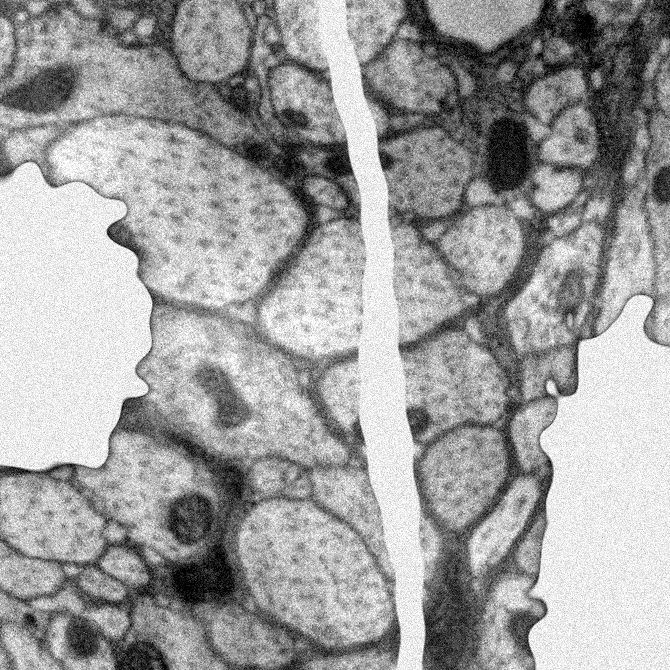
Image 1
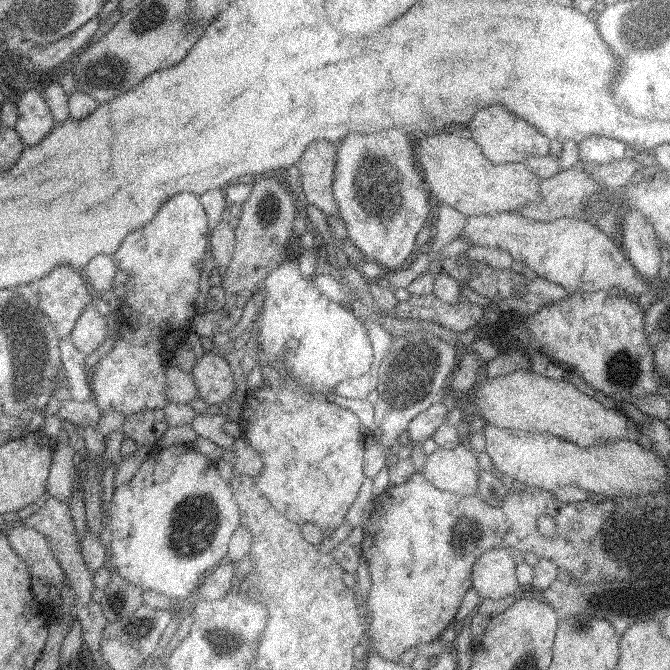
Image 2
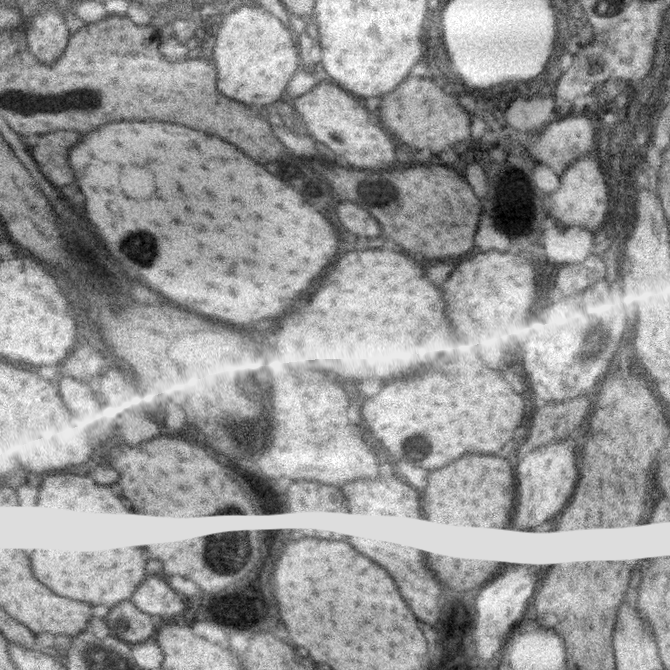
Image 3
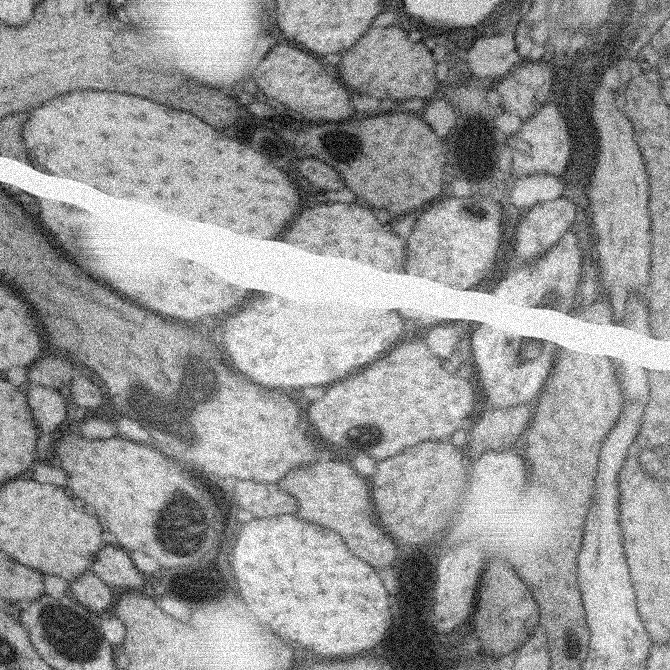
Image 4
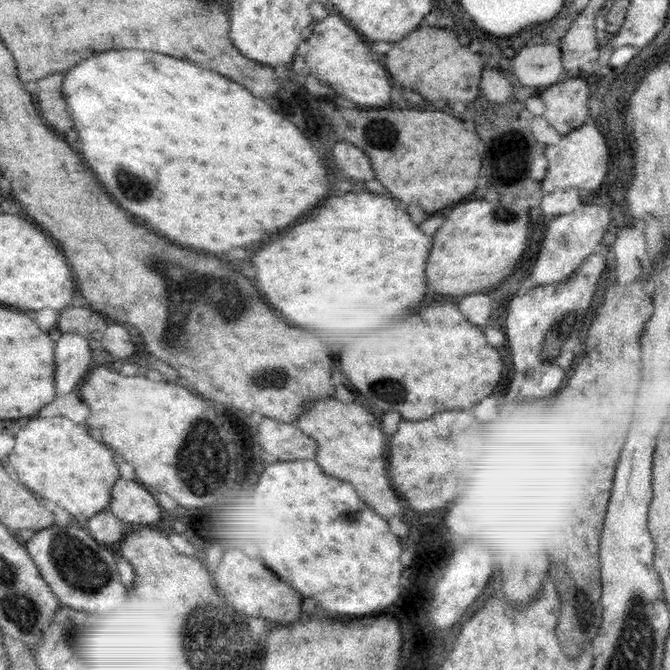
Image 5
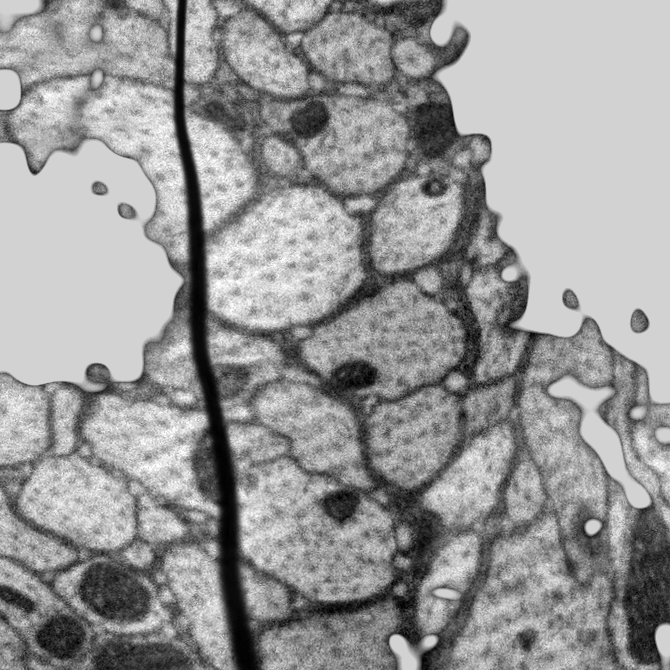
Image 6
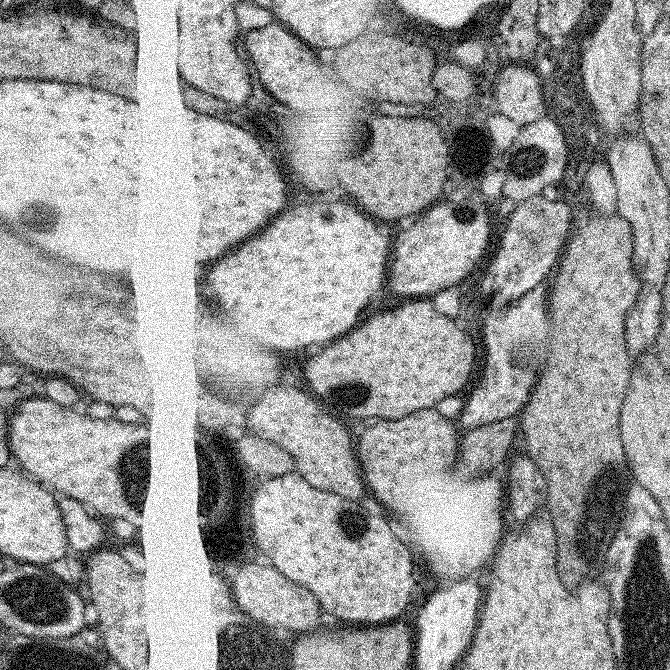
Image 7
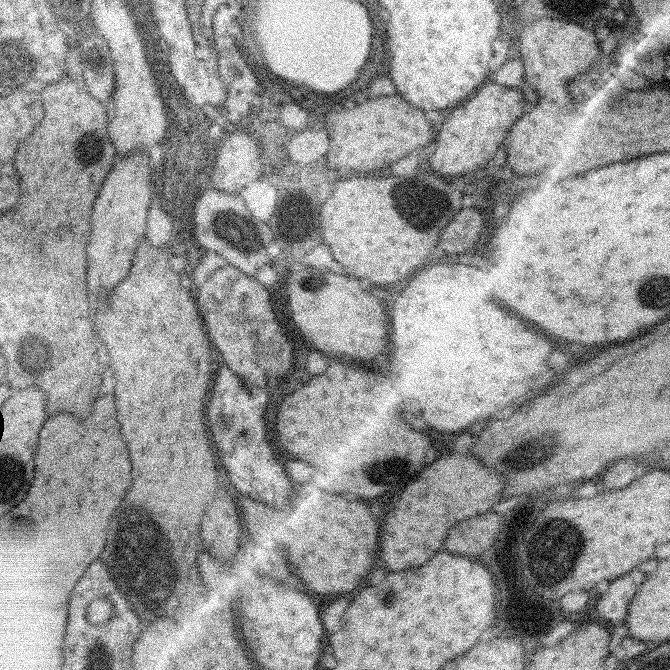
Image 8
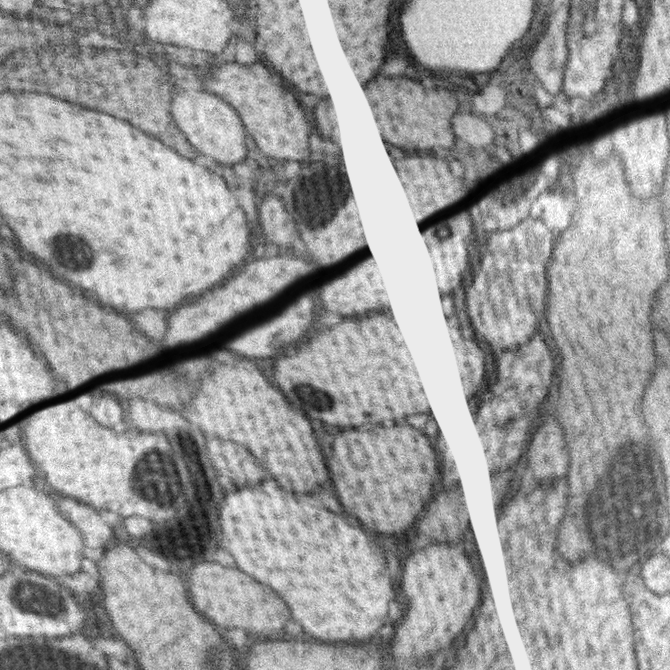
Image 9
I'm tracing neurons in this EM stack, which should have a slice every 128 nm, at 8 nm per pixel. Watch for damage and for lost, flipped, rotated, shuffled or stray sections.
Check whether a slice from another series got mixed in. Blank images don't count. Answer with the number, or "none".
2

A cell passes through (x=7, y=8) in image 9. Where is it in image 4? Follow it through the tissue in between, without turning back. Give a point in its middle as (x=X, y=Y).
(x=14, y=2)

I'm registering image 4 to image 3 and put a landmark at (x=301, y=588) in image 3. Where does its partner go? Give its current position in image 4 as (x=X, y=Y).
(x=266, y=566)

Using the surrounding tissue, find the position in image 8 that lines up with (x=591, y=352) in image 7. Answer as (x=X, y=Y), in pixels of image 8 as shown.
(x=158, y=413)

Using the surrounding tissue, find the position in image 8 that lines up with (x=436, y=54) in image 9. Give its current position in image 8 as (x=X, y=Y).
(x=347, y=77)

